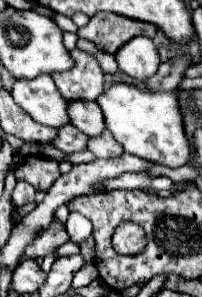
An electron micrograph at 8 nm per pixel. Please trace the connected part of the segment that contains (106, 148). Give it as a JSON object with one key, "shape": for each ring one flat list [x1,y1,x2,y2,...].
{"shape":[[104,130,100,136,88,138,88,146,86,146,96,158,114,158,122,152,122,146,112,138,112,134,108,130]]}

